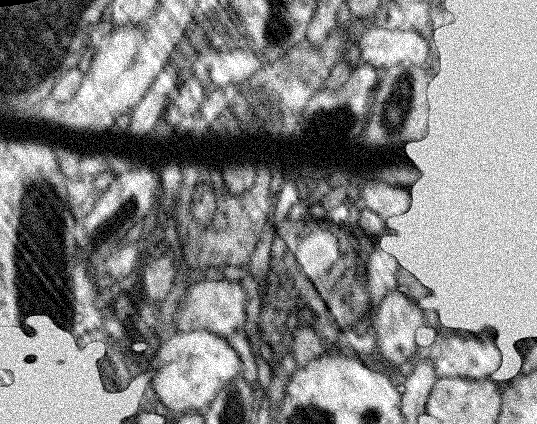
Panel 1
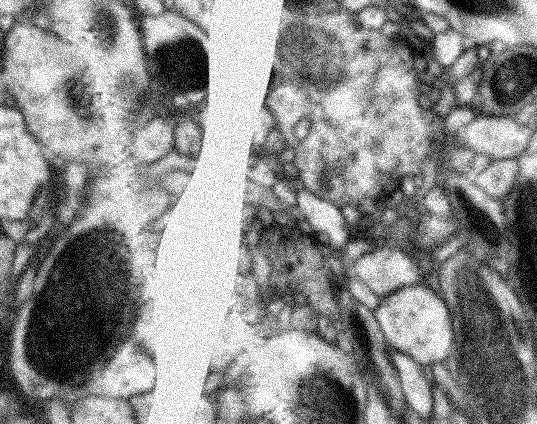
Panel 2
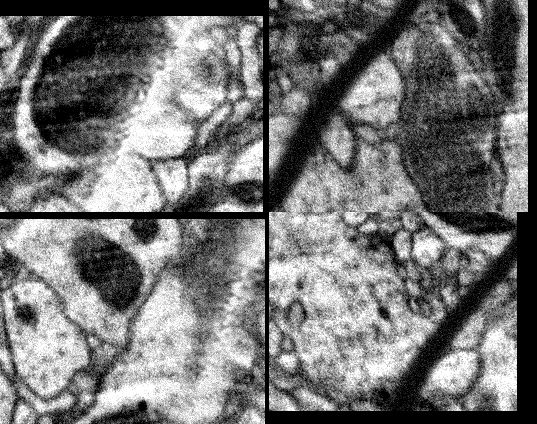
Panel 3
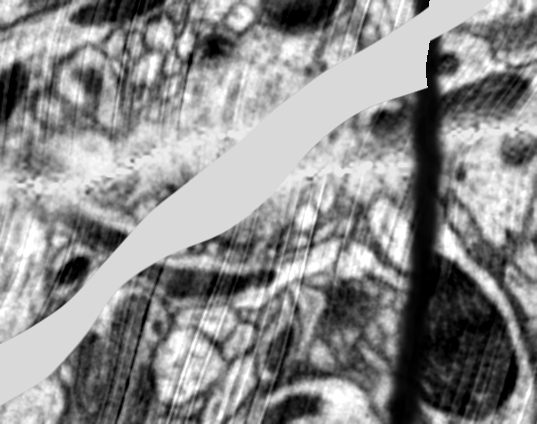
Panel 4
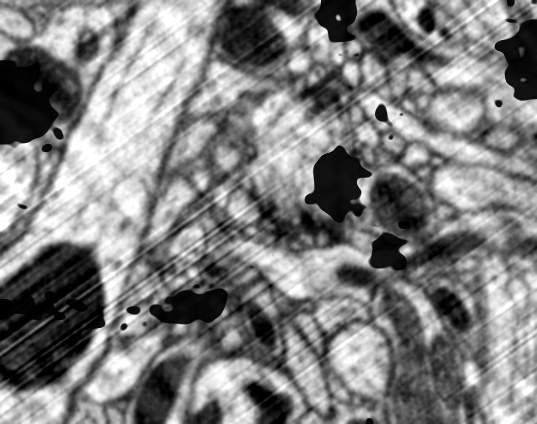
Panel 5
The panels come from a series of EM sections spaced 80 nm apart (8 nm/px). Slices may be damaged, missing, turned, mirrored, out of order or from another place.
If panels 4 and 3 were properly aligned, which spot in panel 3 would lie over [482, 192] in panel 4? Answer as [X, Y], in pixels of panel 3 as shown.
[61, 358]

